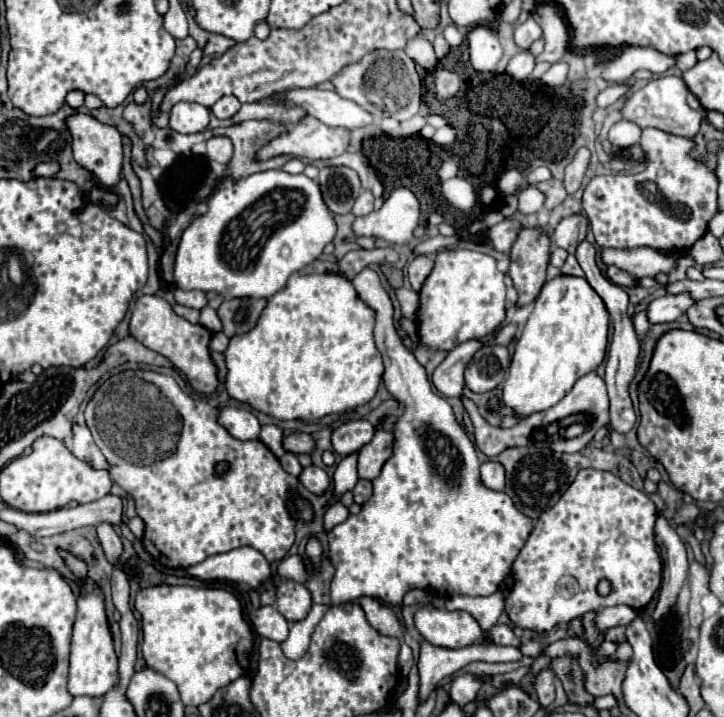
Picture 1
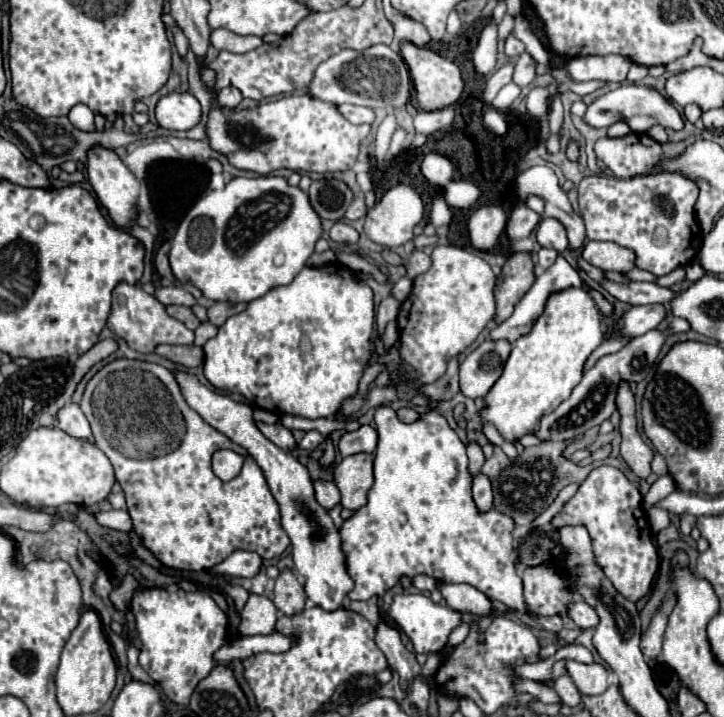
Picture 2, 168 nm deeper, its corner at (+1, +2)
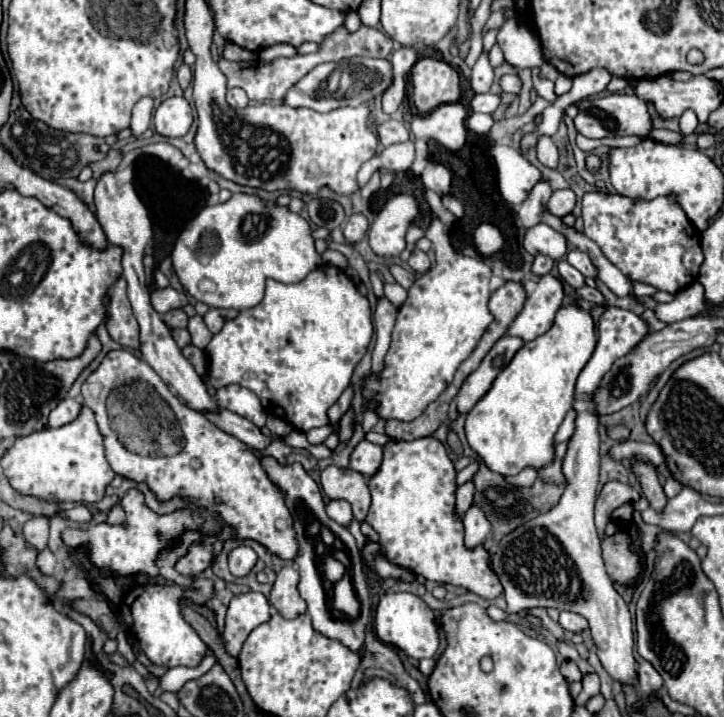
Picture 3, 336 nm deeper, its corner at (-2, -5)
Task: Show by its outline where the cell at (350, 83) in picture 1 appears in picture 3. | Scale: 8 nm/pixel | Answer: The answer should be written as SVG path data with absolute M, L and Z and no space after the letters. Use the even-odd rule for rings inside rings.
M351 57L337 63L321 63L313 71L309 71L303 79L299 79L287 93L285 103L289 107L309 107L319 113L327 113L337 107L357 107L365 101L379 97L393 79L391 63L387 59L367 59L367 57Z

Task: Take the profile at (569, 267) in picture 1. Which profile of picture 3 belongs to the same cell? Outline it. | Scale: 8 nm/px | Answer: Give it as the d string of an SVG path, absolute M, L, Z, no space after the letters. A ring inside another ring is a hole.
M543 275L507 333L521 337L523 341L537 339L539 335L551 329L555 313L561 307L561 301L563 301L561 281L553 275Z

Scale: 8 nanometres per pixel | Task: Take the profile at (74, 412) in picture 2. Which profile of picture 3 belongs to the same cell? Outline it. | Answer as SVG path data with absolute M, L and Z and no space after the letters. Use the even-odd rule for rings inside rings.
M61 399L61 403L49 413L49 427L61 427L71 423L81 411L81 403L77 399Z

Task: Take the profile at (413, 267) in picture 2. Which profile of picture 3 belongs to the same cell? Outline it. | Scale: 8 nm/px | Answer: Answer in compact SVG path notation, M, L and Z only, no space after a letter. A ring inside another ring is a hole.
M415 249L413 253L411 253L411 257L409 257L409 267L413 269L413 271L417 271L417 273L425 273L425 271L429 271L429 267L431 267L431 261L429 261L429 257L423 253L423 251L419 251L419 249Z

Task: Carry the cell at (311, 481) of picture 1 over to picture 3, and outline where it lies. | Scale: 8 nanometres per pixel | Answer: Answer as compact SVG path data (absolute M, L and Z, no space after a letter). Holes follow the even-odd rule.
M329 501L327 505L327 515L337 521L339 525L347 527L353 521L353 513L351 513L351 505L347 501Z

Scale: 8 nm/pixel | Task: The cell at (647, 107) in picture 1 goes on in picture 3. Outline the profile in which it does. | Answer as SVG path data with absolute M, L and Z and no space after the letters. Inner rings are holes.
M609 93L597 99L583 99L577 105L579 113L573 119L577 133L591 137L591 139L601 139L601 137L619 137L619 135L643 135L651 131L651 117L647 111L647 103L641 101L635 95L623 95L623 93Z

